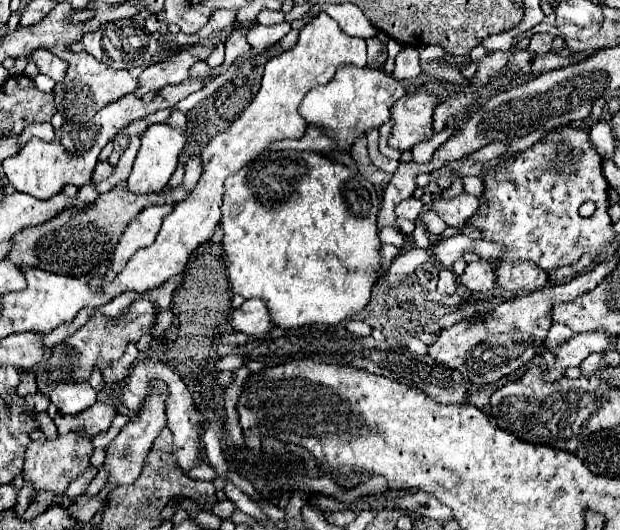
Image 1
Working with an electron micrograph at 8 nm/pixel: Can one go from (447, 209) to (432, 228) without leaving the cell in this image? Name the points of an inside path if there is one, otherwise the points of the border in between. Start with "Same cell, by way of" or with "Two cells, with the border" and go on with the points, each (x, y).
Two cells, with the border (429, 208), (437, 212), (437, 214), (443, 219), (443, 222), (447, 223), (448, 227)

